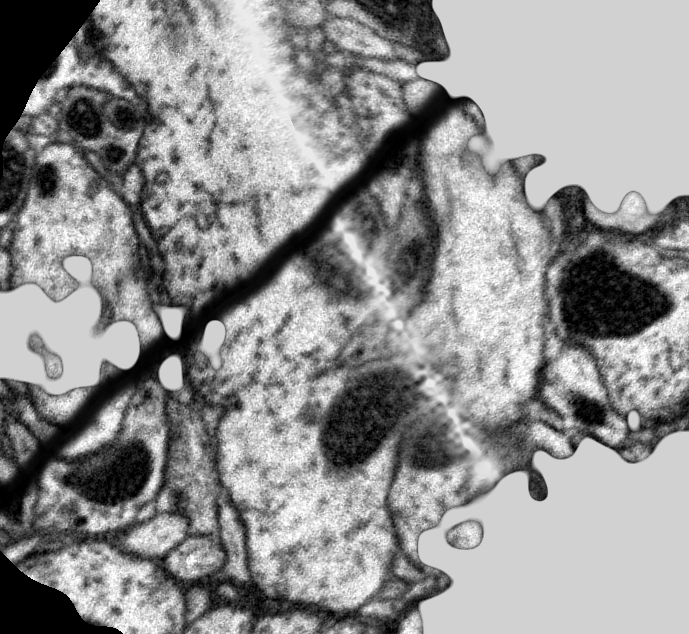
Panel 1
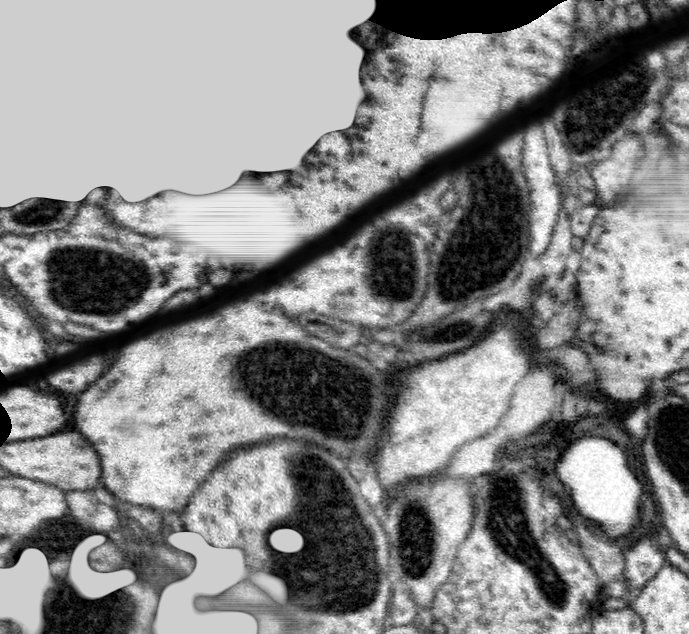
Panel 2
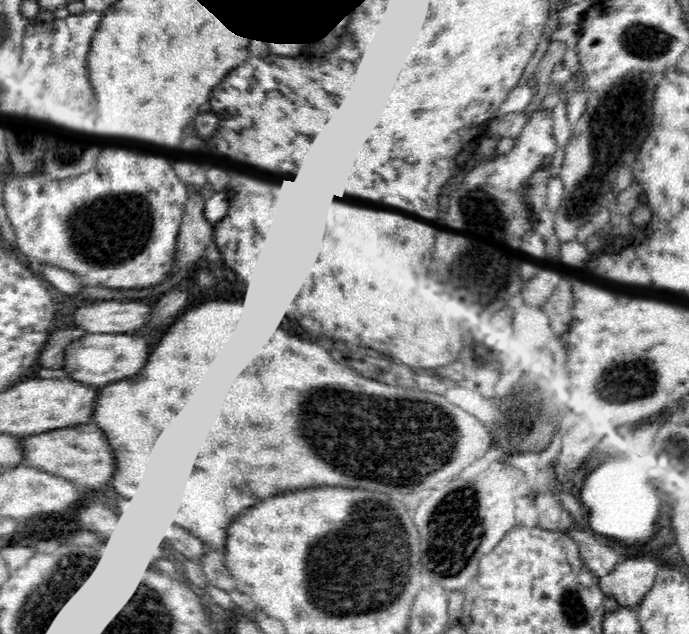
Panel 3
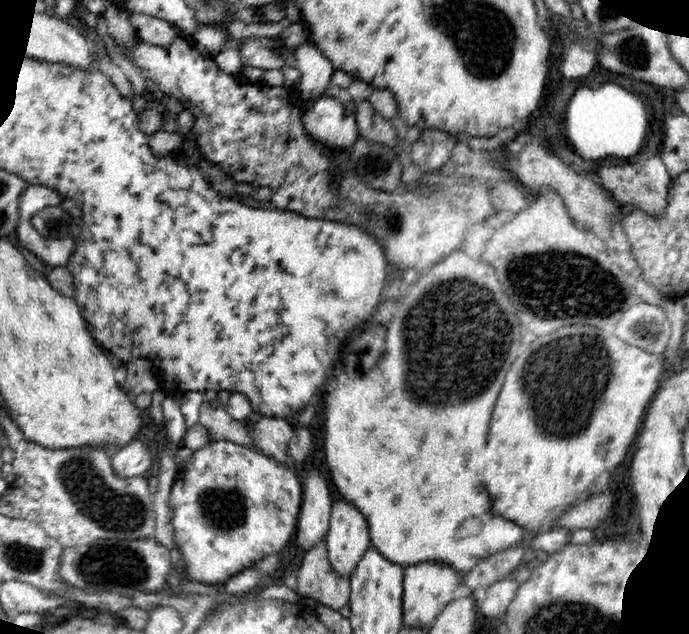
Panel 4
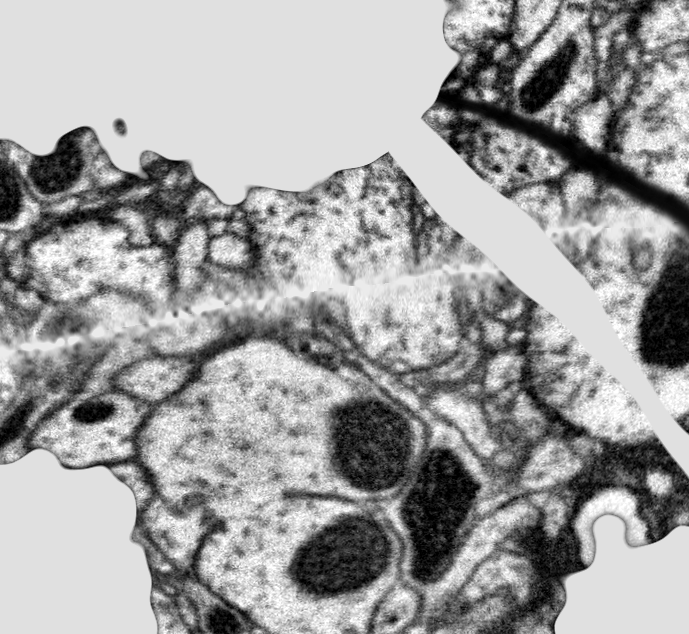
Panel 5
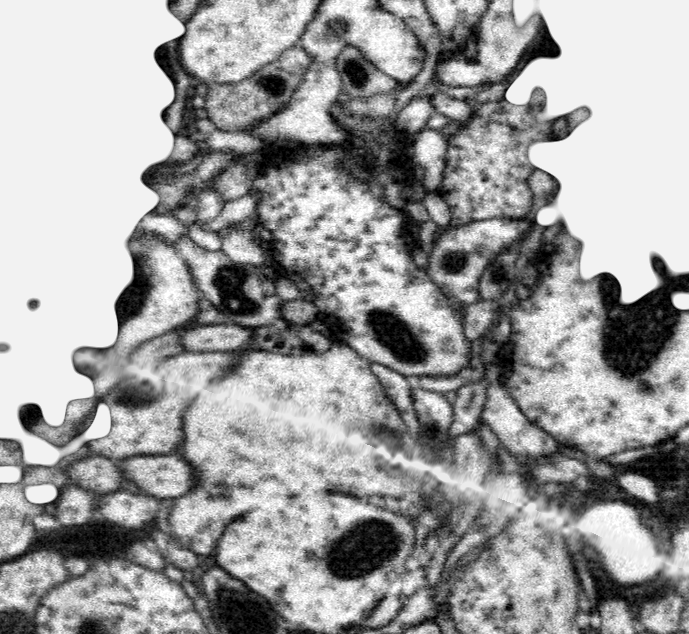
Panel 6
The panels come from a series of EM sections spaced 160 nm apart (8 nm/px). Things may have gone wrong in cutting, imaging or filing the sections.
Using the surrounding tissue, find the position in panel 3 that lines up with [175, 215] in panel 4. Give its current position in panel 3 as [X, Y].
[391, 169]

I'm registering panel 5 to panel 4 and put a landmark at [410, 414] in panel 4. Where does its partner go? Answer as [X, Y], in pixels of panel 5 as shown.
[287, 410]

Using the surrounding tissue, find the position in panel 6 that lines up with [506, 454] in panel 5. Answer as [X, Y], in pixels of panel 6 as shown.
[497, 450]

